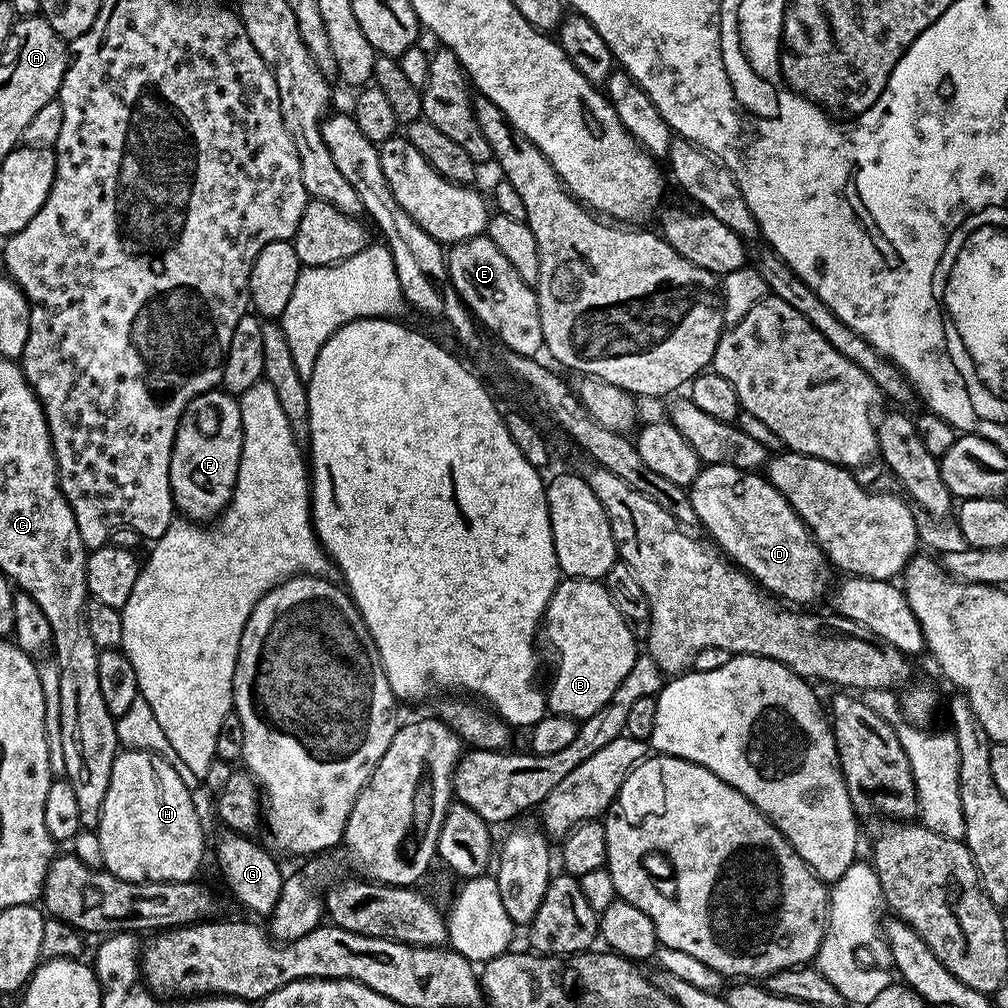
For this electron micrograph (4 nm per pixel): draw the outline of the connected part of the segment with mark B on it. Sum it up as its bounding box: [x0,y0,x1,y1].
[542,578,638,722]

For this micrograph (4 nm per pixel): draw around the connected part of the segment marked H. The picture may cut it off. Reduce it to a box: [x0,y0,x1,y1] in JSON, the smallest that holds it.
[95,748,204,882]

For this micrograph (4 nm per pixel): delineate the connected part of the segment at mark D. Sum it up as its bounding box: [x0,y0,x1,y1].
[690,464,830,606]

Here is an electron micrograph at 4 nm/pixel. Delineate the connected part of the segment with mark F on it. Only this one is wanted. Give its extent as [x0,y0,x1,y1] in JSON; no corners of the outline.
[170,390,244,522]

